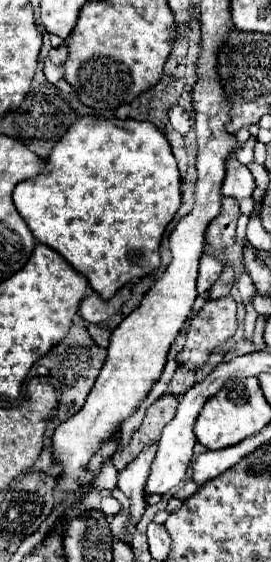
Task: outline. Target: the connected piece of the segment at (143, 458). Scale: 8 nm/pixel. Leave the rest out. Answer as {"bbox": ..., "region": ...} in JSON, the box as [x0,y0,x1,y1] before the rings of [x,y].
{"bbox":[117,445,157,525],"region":[[[157,445],[145,447],[145,449],[129,463],[129,467],[125,467],[125,469],[119,473],[117,487],[119,487],[119,489],[125,493],[125,497],[131,501],[131,523],[133,523],[133,525],[141,519],[141,515],[143,515],[143,511],[145,511],[145,499],[143,499],[141,491],[145,489],[145,479],[149,477],[149,469],[151,469],[155,451],[157,451]]]}

